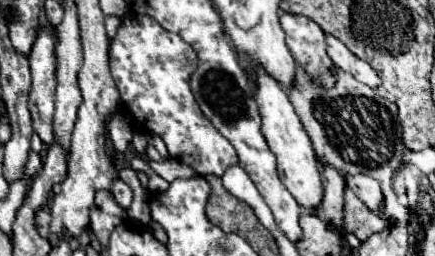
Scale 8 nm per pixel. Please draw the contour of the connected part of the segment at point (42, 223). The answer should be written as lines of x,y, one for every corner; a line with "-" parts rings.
46,209
36,213
36,227
38,227
38,233
44,239
48,239
48,235
50,235
50,223
52,223
52,217
50,217
50,213

